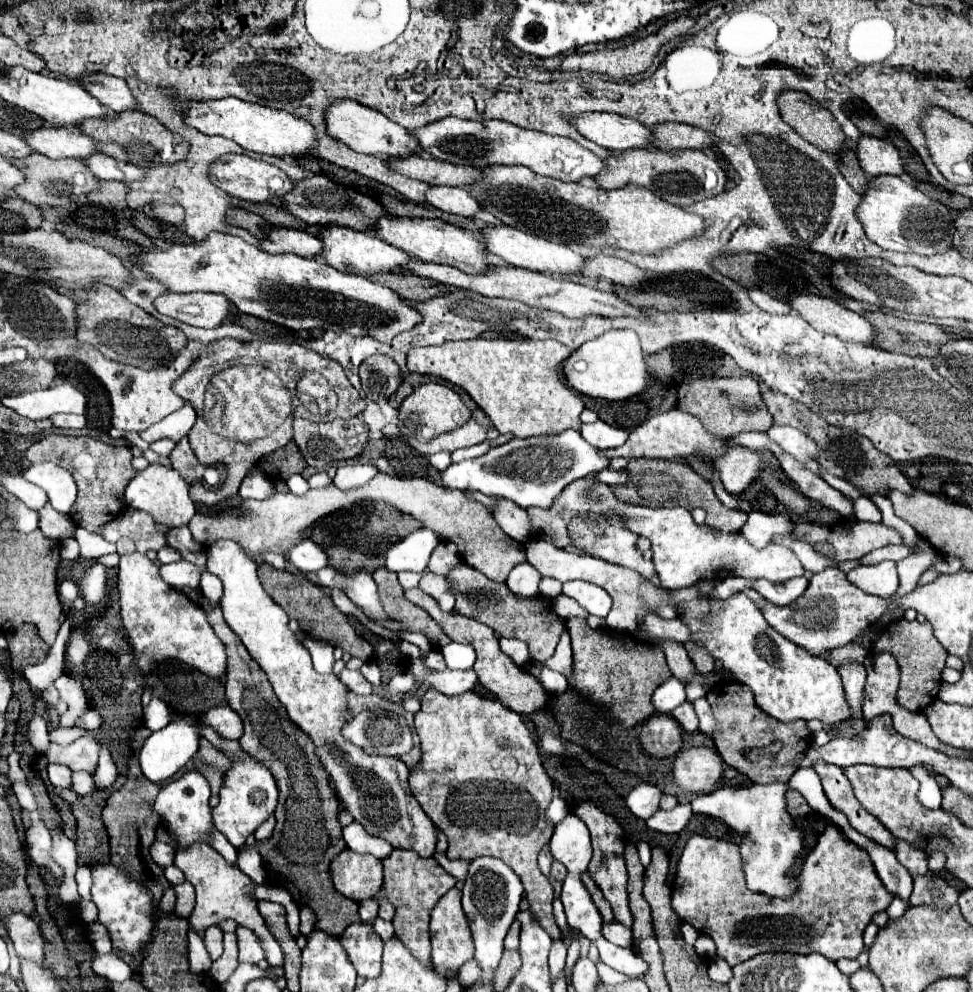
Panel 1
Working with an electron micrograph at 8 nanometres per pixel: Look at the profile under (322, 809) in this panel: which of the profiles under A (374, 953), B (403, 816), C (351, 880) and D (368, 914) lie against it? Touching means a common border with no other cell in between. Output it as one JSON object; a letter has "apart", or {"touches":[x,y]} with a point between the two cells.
{"A":{"touches":[347,927]},"B":{"touches":[280,702]},"C":{"touches":[333,883]},"D":{"touches":[358,914]}}

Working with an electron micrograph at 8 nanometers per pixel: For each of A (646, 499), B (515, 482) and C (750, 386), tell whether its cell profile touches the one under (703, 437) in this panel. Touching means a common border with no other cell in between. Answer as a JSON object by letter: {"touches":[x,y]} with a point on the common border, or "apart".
{"A":{"touches":[651,458]},"B":{"touches":[603,455]},"C":{"touches":[701,424]}}

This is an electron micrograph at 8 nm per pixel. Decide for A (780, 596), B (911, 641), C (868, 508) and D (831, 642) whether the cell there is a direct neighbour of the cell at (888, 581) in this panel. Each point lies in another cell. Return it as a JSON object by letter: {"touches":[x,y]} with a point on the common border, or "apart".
{"A":"apart","B":"apart","C":"apart","D":{"touches":[863,590]}}

